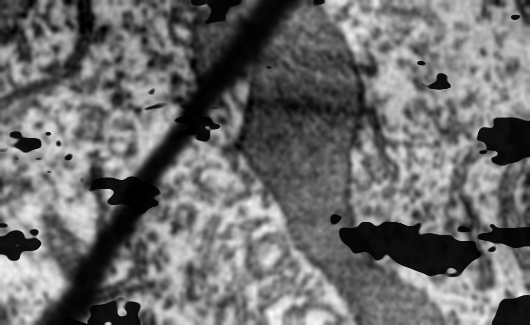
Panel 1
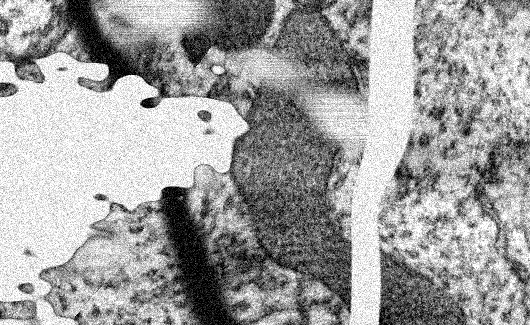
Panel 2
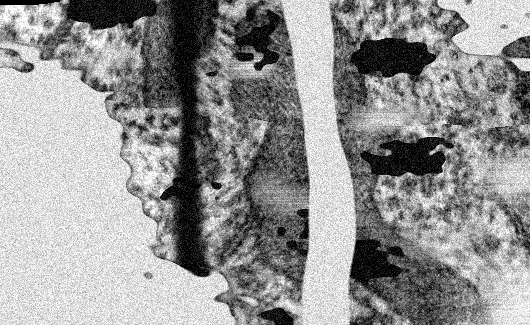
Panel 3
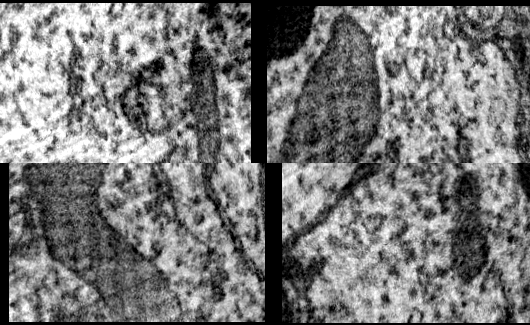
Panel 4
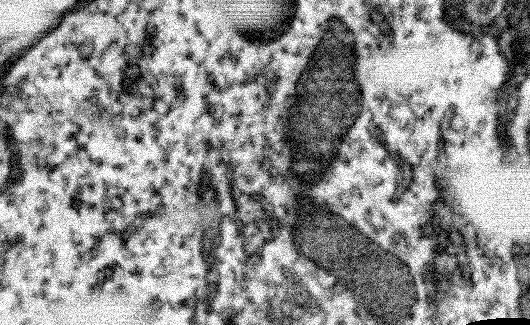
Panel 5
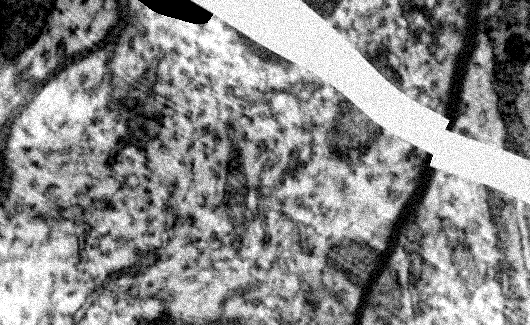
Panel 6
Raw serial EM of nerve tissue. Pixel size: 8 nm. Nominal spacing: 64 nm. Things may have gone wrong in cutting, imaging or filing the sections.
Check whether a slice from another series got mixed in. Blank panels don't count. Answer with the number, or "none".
none

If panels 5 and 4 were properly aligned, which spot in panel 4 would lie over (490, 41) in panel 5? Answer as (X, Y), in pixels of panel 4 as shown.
(491, 61)

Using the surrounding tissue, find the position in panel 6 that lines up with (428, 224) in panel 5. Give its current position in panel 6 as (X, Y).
(417, 230)

